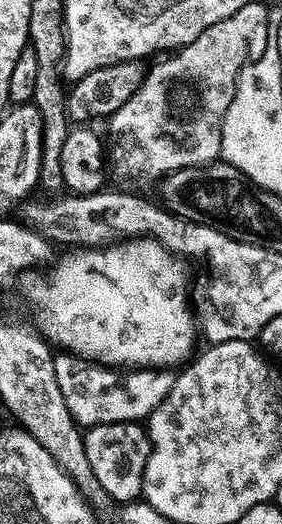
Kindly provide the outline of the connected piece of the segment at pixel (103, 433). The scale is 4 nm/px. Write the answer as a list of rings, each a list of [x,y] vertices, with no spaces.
[[[138,421],[101,423],[83,433],[83,442],[89,467],[93,467],[93,475],[97,475],[97,483],[101,483],[104,494],[122,503],[138,502],[143,491],[145,463],[149,463],[151,454],[151,437],[146,428]]]

